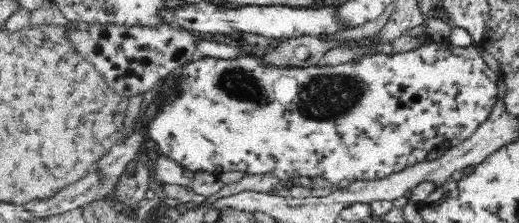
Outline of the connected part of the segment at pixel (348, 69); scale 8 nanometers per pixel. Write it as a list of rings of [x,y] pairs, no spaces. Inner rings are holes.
[[[425,39],[418,48],[402,53],[391,53],[389,50],[377,52],[373,55],[364,55],[359,59],[338,66],[311,66],[311,67],[279,67],[264,63],[261,56],[239,56],[235,59],[216,57],[198,57],[186,66],[183,66],[175,78],[177,89],[171,95],[160,93],[159,111],[153,115],[153,119],[146,125],[149,137],[155,141],[161,155],[169,157],[179,165],[192,172],[206,171],[219,175],[221,172],[246,171],[247,174],[269,174],[279,176],[281,179],[289,179],[290,176],[308,175],[311,177],[323,177],[331,186],[336,188],[347,187],[357,180],[378,180],[387,175],[403,171],[405,168],[425,161],[425,156],[433,147],[440,147],[450,139],[467,139],[487,119],[491,113],[491,107],[497,101],[497,81],[501,79],[499,72],[493,71],[481,57],[477,50],[477,44],[469,47],[457,47],[443,41],[437,43]]]

